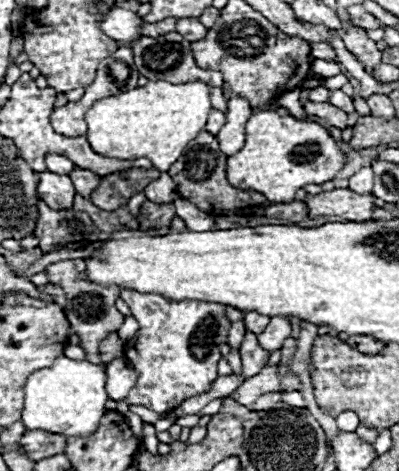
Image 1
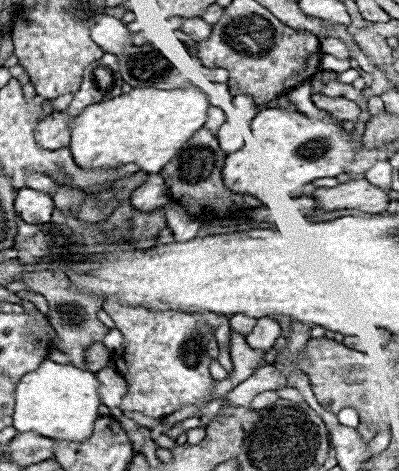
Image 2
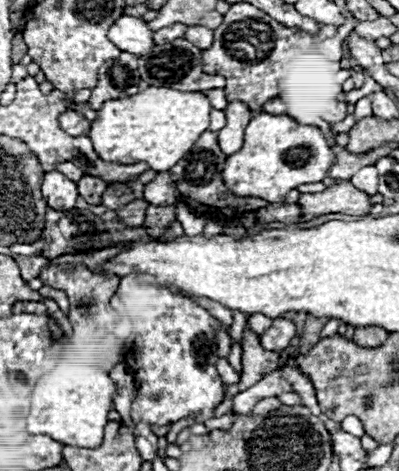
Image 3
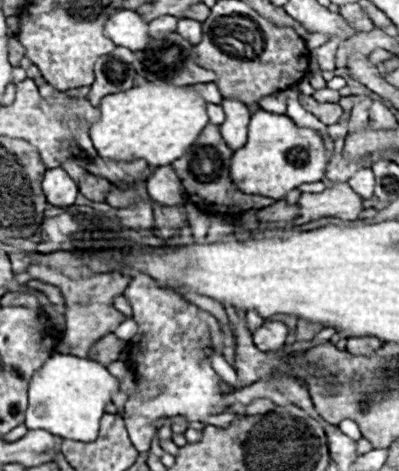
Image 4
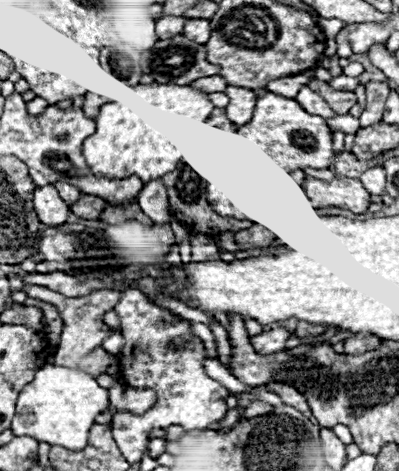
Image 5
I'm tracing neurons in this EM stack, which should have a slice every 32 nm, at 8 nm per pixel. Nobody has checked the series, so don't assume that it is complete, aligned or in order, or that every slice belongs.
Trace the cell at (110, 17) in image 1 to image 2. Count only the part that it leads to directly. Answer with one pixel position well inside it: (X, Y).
(111, 36)

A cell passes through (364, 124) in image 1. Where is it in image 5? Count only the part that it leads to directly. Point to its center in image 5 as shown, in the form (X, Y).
(371, 141)

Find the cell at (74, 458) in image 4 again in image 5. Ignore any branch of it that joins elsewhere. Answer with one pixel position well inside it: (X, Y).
(100, 463)

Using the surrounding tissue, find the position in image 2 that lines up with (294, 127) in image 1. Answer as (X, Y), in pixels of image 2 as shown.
(304, 122)

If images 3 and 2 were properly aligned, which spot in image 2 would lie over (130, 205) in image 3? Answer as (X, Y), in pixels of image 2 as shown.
(115, 217)

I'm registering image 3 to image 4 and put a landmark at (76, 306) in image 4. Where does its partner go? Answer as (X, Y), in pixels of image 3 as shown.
(80, 310)

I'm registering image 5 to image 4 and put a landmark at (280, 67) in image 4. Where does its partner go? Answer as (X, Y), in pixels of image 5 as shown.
(293, 54)

